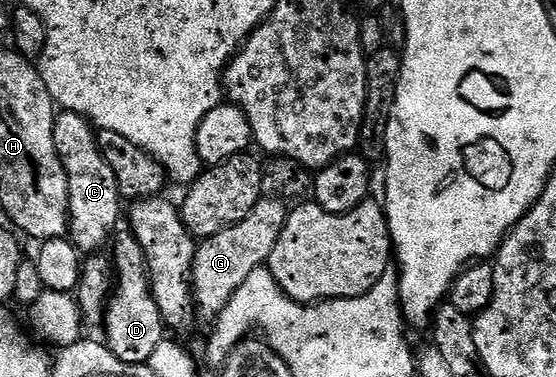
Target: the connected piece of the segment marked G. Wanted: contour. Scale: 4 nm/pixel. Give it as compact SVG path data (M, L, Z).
M264 197L253 205L249 217L237 221L229 229L221 229L211 239L204 239L196 246L195 260L191 266L191 294L200 316L207 321L229 305L233 293L241 289L245 277L253 273L253 269L264 266L267 258L273 253L273 245L277 245L277 237L281 237L281 229L285 229L285 221L289 207L281 198Z

